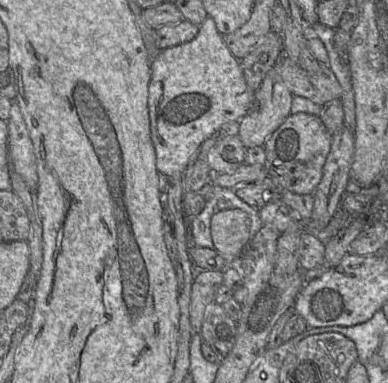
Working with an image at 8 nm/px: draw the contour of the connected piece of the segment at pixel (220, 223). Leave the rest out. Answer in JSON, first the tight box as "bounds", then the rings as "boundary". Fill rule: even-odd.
{"bounds":[211,208,250,264],"boundary":[[[239,208],[217,211],[211,218],[214,249],[228,264],[237,263],[250,241],[250,219]]]}

